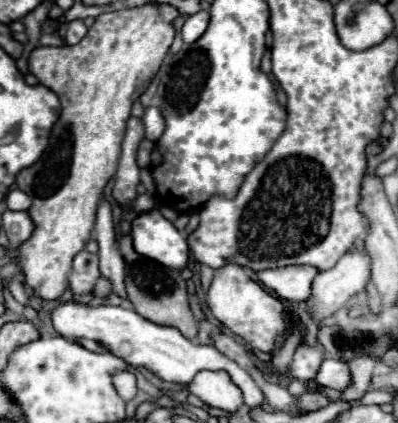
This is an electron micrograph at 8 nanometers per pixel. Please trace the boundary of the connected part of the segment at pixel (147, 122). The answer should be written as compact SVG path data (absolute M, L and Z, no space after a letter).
M147 107L141 121L145 127L145 137L151 141L157 141L165 129L165 121L161 117L161 111L157 107Z

